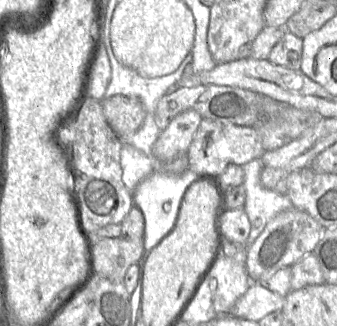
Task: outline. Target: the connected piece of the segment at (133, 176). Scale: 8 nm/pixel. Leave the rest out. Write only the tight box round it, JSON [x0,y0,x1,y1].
[120,143,154,193]

